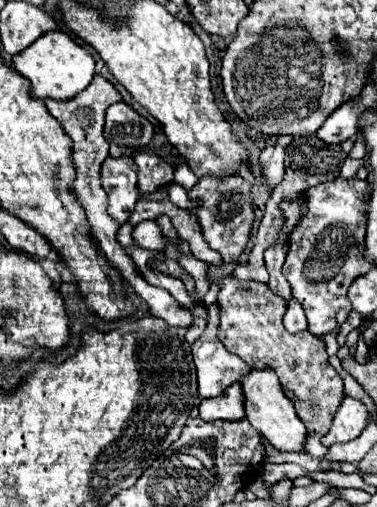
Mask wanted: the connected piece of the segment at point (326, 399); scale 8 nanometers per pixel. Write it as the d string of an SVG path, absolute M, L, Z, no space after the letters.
M223 281L217 295L217 305L221 317L217 339L227 347L227 351L239 355L249 367L271 367L277 373L285 397L295 405L297 417L307 427L303 451L309 457L325 457L329 449L321 445L321 437L329 431L333 413L337 411L343 397L343 381L327 361L329 357L325 343L307 331L299 335L287 333L281 323L285 299L271 293L269 289L257 289L257 283L253 281Z

